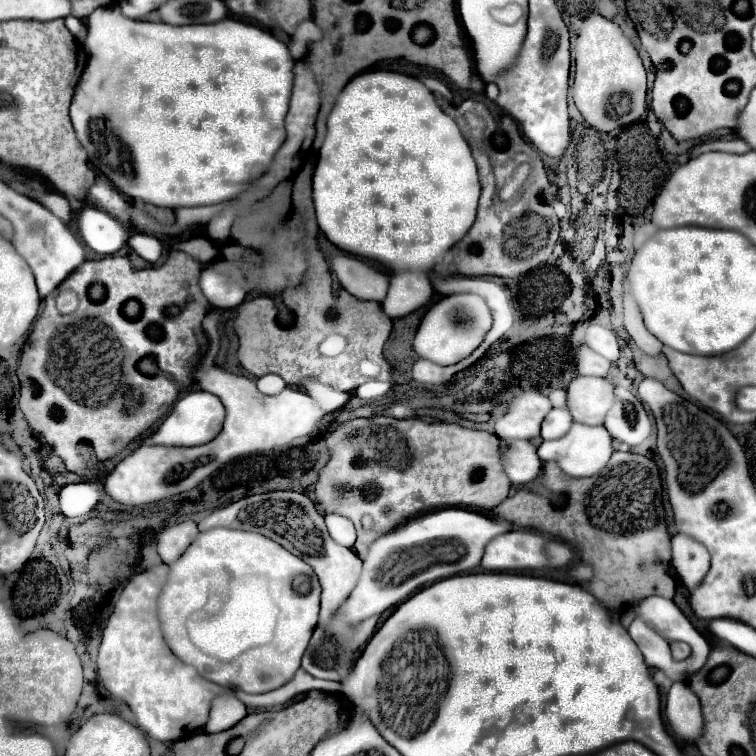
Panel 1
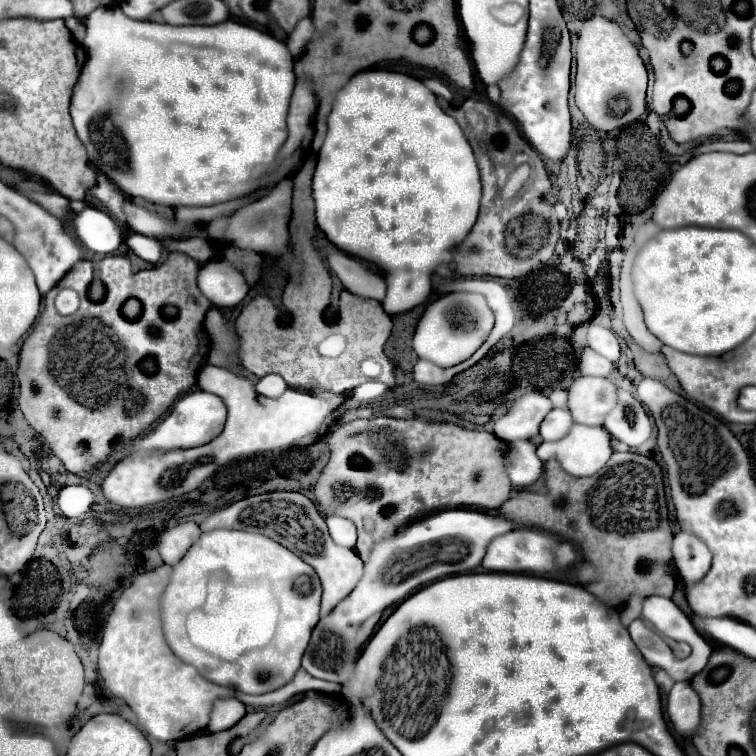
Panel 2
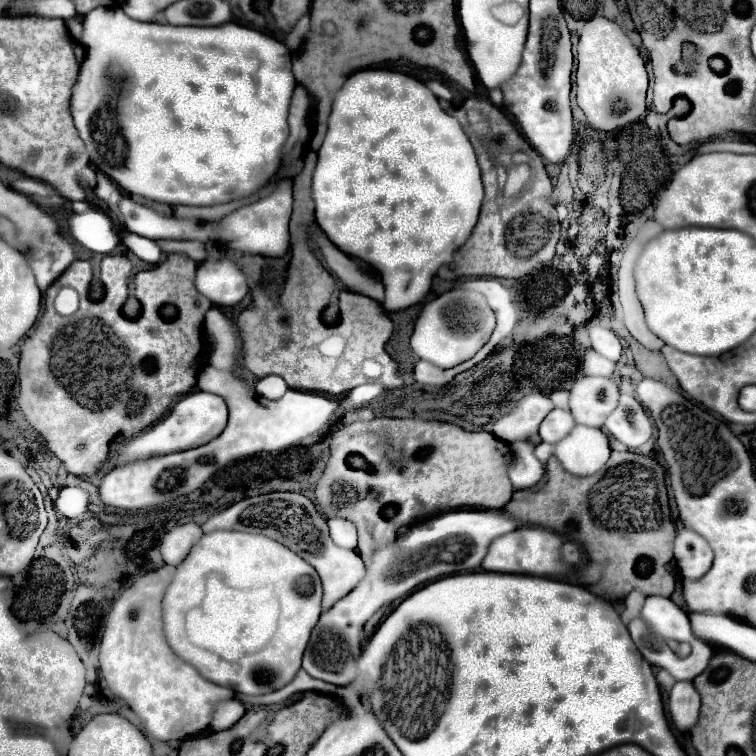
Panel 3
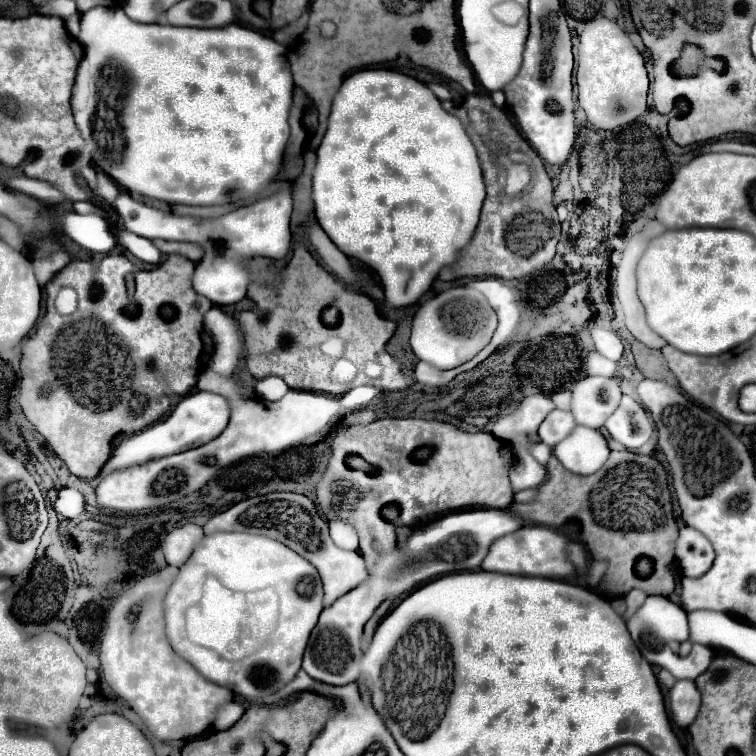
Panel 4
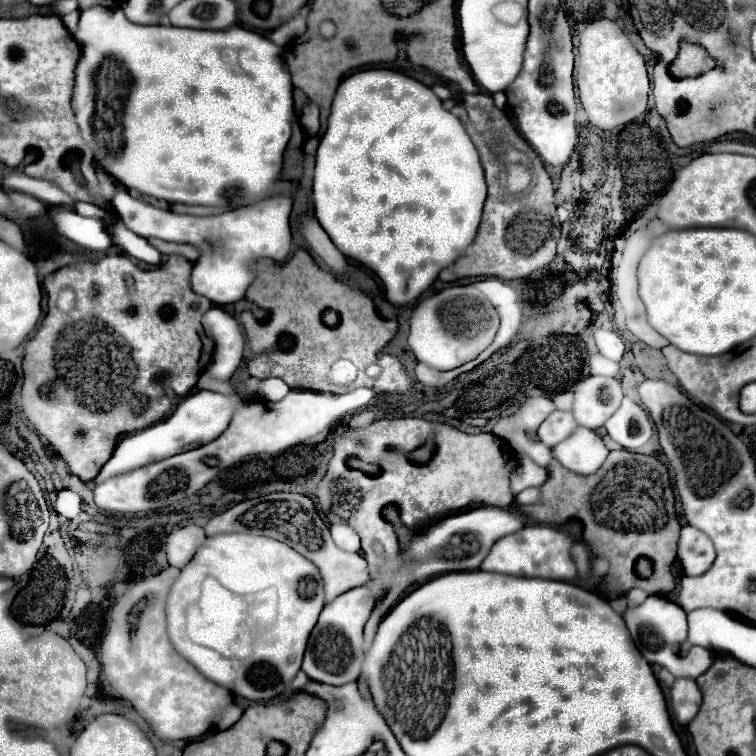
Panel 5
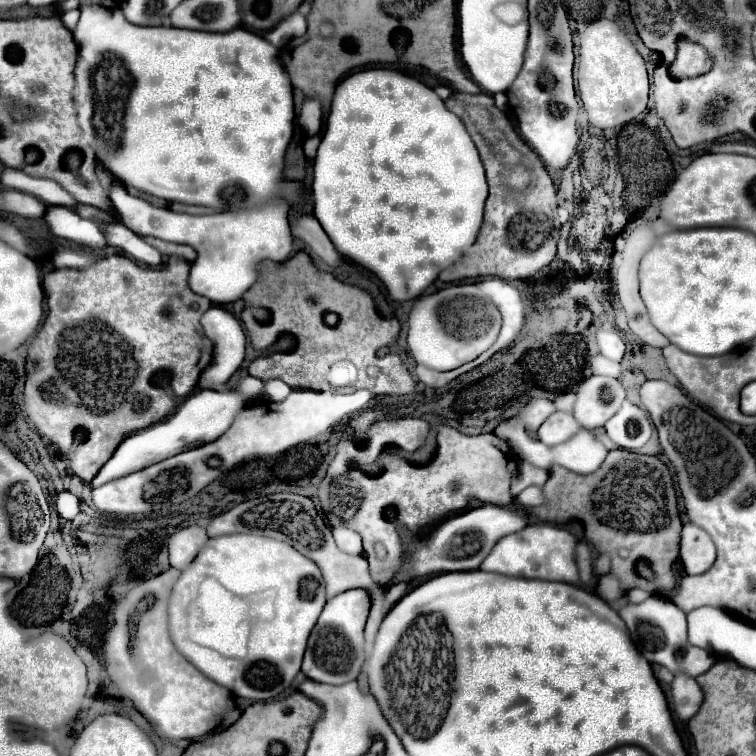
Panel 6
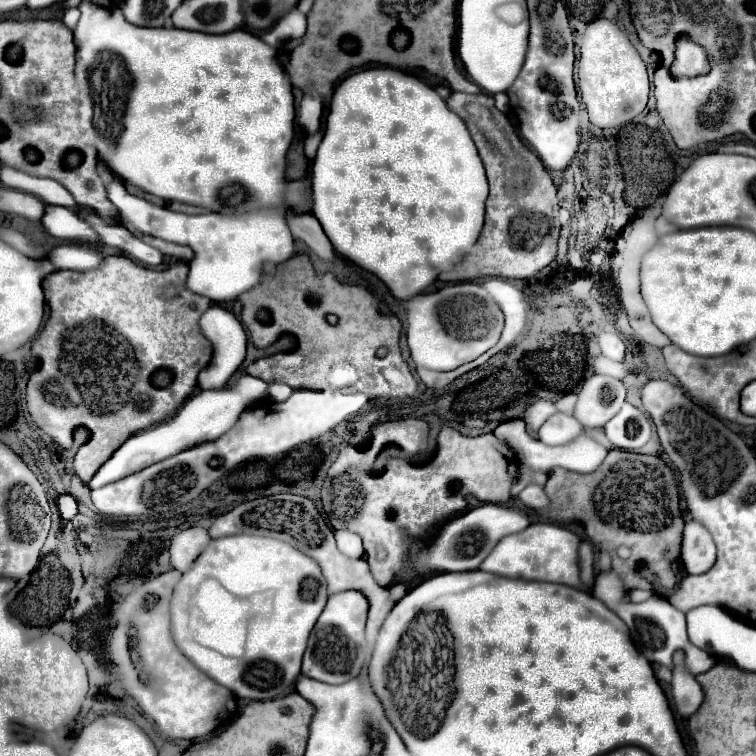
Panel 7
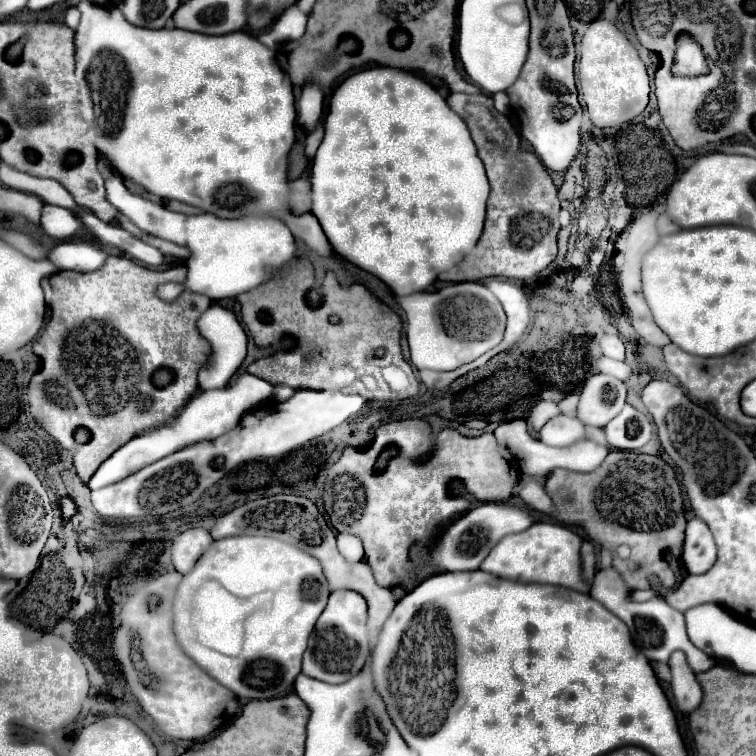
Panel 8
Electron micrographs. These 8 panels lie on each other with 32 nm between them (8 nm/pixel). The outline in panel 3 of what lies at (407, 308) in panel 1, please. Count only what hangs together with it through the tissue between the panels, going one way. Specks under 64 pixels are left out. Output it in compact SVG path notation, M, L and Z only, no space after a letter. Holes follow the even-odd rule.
M360 70L360 72L354 72L346 80L346 84L336 92L332 112L328 118L328 132L326 132L326 138L324 138L320 150L318 150L318 164L316 164L314 180L312 180L312 199L316 204L318 226L326 232L326 236L344 254L360 258L380 272L382 284L386 288L384 308L394 312L394 310L404 310L404 308L410 308L410 306L422 302L422 298L428 294L430 282L432 282L432 274L400 270L400 268L440 268L444 264L450 264L454 258L454 252L466 244L466 240L470 238L470 234L478 222L480 206L484 200L484 184L482 184L482 174L480 174L480 166L476 160L476 152L474 152L468 136L464 134L460 122L440 108L438 98L428 90L428 86L424 86L420 80L416 80L412 76L406 76L406 74L394 72L394 70ZM382 260L388 260L388 264L400 264L400 268L384 270Z

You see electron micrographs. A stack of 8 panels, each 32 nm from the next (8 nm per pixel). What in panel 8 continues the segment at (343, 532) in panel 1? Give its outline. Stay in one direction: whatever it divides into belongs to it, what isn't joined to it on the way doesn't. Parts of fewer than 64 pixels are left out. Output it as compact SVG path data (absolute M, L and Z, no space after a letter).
M338 534L338 550L340 554L350 562L362 562L364 560L364 550L362 550L362 542L356 536L350 534Z

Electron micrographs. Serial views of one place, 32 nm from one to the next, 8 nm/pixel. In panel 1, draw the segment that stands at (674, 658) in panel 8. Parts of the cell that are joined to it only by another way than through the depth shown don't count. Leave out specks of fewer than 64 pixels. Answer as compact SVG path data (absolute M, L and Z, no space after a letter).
M674 682L666 698L666 718L674 734L684 742L694 742L702 734L700 700L686 682Z

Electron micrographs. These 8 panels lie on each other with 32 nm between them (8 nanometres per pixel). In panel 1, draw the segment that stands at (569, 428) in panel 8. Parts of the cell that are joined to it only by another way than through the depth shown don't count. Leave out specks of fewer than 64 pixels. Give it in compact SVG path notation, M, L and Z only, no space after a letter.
M554 408L548 412L548 416L542 422L542 438L544 440L558 440L562 438L568 428L572 426L572 416L566 408Z

